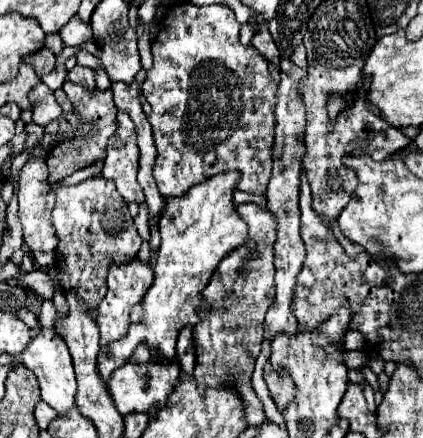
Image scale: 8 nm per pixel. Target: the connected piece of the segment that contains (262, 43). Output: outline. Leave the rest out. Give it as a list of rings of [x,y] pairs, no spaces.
[[[261,16],[257,18],[257,22],[259,22],[259,32],[251,38],[251,46],[253,46],[267,62],[271,62],[271,64],[275,64],[275,66],[279,68],[281,52],[279,52],[279,48],[275,46],[275,42],[273,42],[269,30],[267,30],[267,22],[265,22]]]

